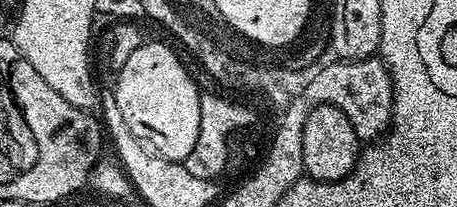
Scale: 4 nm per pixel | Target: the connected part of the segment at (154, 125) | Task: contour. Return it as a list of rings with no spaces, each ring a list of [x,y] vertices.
[[[145,40],[138,51],[134,51],[134,55],[122,63],[114,84],[118,111],[122,111],[126,127],[134,131],[139,141],[143,141],[159,156],[181,163],[186,155],[190,155],[190,151],[194,151],[194,142],[198,140],[201,90],[196,89],[179,55],[170,46],[160,41]]]

